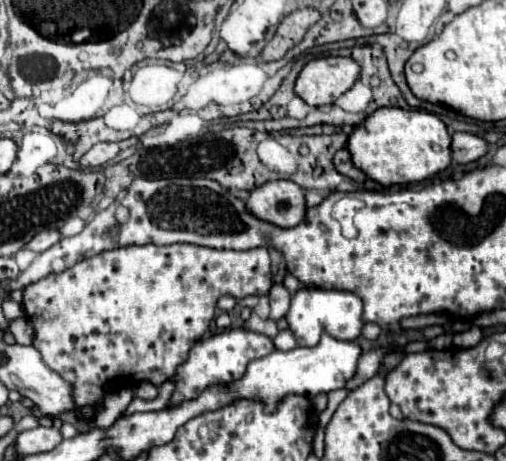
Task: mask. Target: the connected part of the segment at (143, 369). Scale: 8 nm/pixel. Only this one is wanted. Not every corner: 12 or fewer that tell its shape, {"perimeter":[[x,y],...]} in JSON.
{"perimeter":[[123,246],[25,286],[43,362],[93,422],[169,380],[267,248]]}

